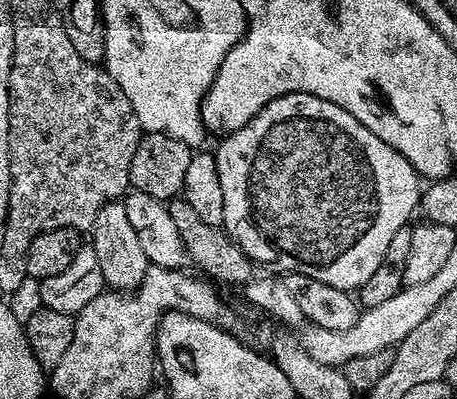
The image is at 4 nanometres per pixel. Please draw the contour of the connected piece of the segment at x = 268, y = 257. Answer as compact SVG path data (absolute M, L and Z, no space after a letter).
M285 93L268 102L244 127L225 134L221 138L218 149L213 150L216 171L220 175L220 192L224 195L224 219L222 225L249 257L251 262L262 265L275 265L283 274L299 273L312 279L320 279L320 283L328 283L328 287L340 287L347 291L357 291L369 277L376 272L376 267L384 263L384 255L388 243L392 243L392 235L396 231L407 228L409 219L420 205L420 178L412 163L404 159L384 139L376 139L368 127L360 124L346 109L336 107L336 103L328 103L311 93Z

